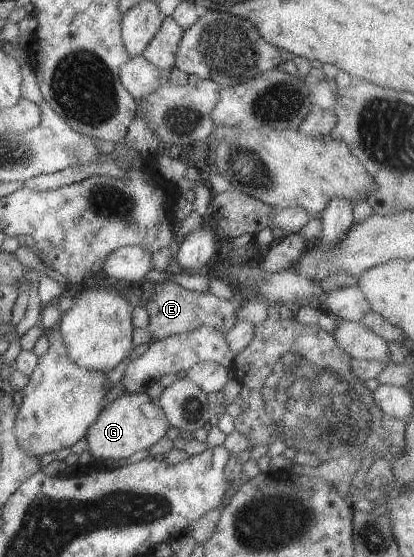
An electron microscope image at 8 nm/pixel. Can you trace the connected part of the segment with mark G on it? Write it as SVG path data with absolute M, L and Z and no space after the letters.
M146 392L124 394L106 406L88 426L85 438L92 459L126 459L140 450L147 450L159 439L166 436L169 423L157 403Z

